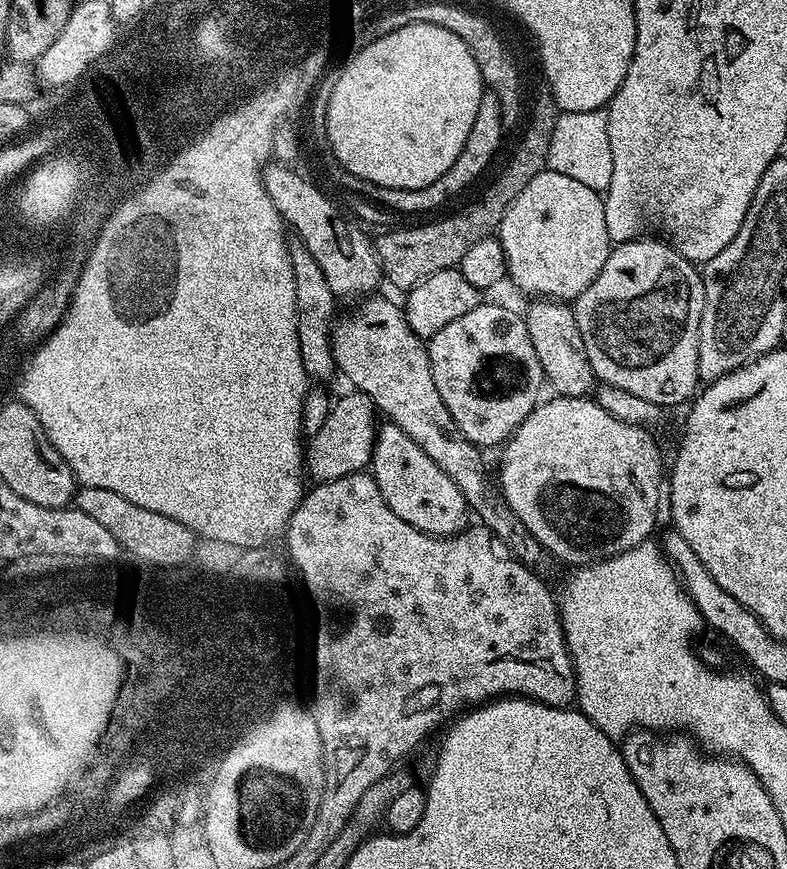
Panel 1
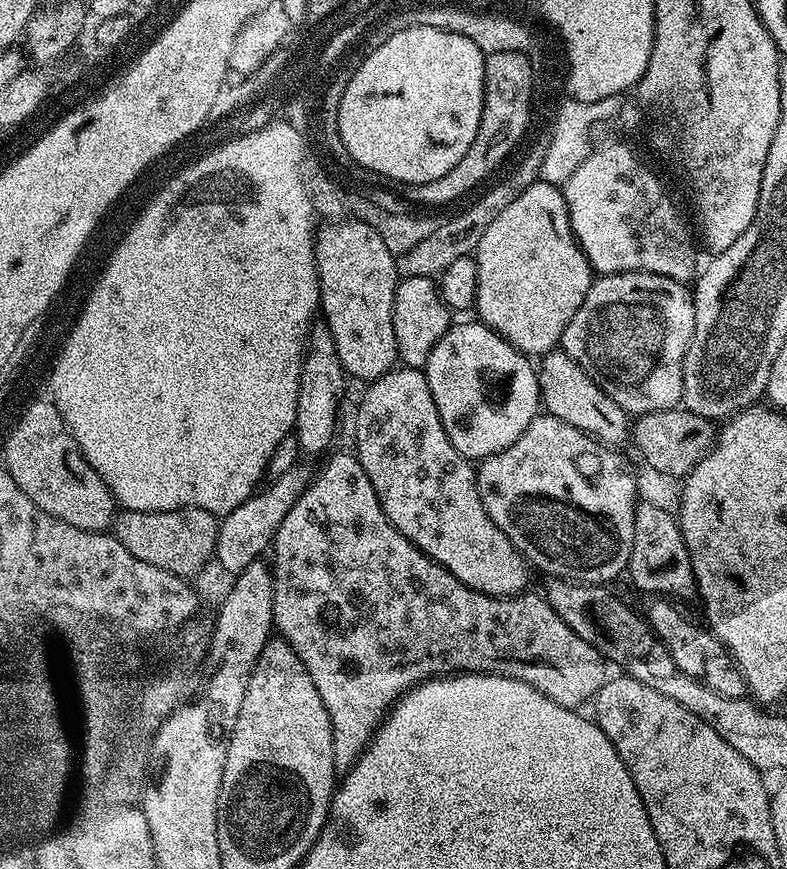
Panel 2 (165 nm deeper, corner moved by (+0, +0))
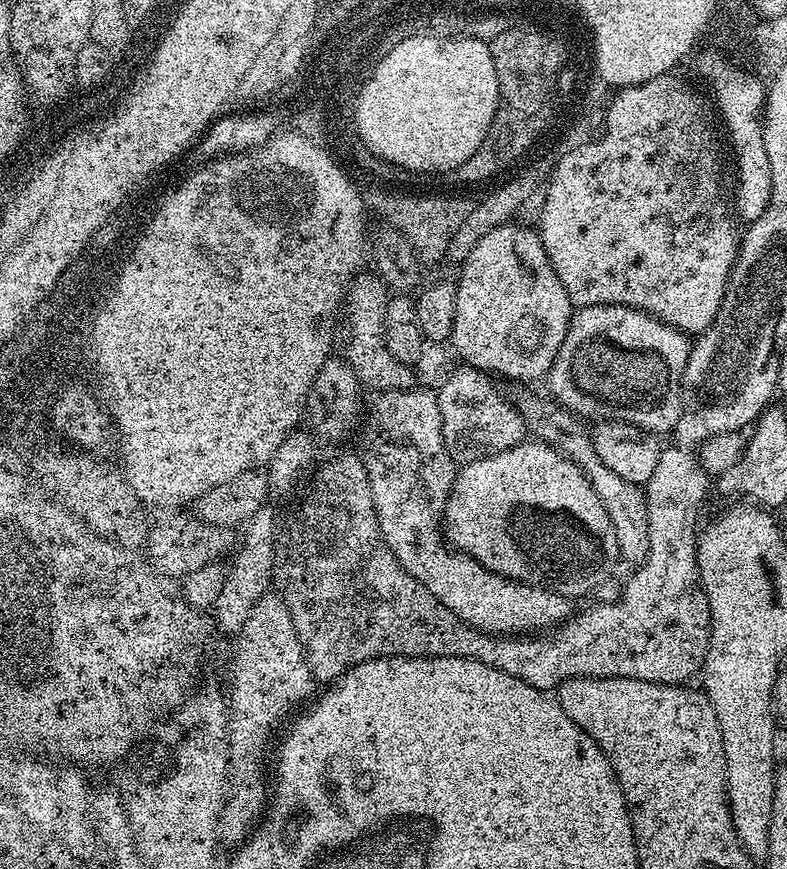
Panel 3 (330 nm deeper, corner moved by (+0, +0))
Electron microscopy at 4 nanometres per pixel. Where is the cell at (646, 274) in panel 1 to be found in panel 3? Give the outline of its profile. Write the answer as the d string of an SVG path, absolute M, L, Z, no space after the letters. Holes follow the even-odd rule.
M621 304L576 308L562 350L548 371L547 391L560 407L585 421L624 420L646 432L668 434L680 417L680 379L689 347L685 333L641 308Z

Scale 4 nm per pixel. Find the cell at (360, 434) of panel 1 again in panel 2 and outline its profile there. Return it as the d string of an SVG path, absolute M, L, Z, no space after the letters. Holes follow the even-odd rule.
M301 462L296 467L286 470L282 478L271 481L252 493L252 497L242 506L238 506L219 521L216 529L216 554L214 560L220 563L230 574L239 574L251 563L261 559L264 551L273 547L278 526L282 526L282 518L290 514L290 510L298 502L298 498L309 484L312 483L313 469L308 469L307 463Z

